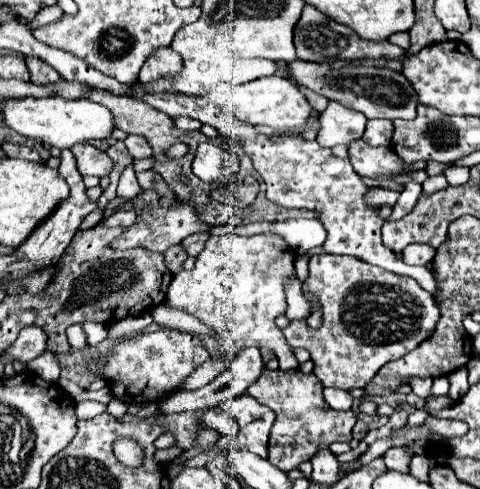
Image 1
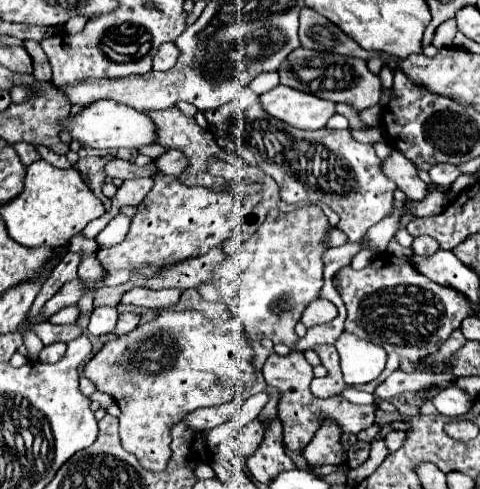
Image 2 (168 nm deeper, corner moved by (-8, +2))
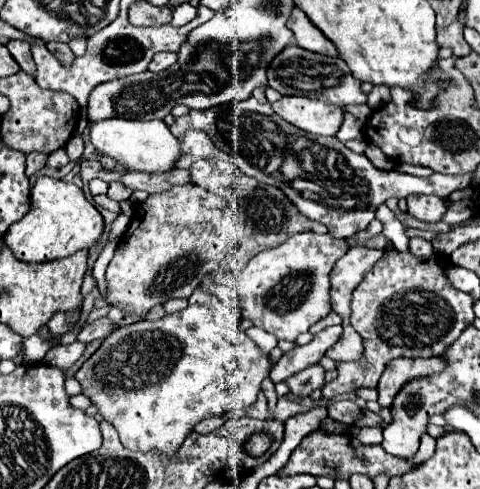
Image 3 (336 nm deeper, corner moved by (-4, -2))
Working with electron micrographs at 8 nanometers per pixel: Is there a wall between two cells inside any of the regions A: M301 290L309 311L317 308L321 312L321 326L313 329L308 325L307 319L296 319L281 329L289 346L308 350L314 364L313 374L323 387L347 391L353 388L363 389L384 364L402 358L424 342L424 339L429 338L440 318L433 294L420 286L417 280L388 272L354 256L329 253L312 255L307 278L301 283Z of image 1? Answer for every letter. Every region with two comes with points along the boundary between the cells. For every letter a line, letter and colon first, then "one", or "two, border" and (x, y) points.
A: one

